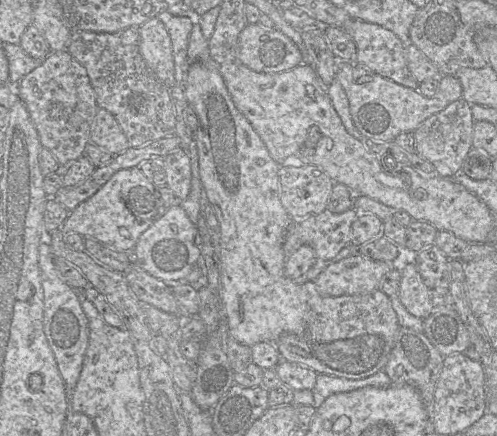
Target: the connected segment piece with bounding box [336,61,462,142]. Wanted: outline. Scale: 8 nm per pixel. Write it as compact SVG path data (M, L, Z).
M338 61L336 78L347 95L354 125L374 141L393 141L401 133L414 132L426 119L462 97L462 85L455 75L442 75L432 98L423 96L417 88L400 85L355 62Z

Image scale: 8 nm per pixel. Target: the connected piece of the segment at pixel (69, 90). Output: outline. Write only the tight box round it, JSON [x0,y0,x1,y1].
[14,52,98,165]

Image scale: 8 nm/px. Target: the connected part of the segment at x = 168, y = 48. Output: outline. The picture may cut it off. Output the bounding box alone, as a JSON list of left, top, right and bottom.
[139,17,175,87]

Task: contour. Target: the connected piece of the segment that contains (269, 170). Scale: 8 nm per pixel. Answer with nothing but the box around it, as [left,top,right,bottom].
[184,62,310,346]

